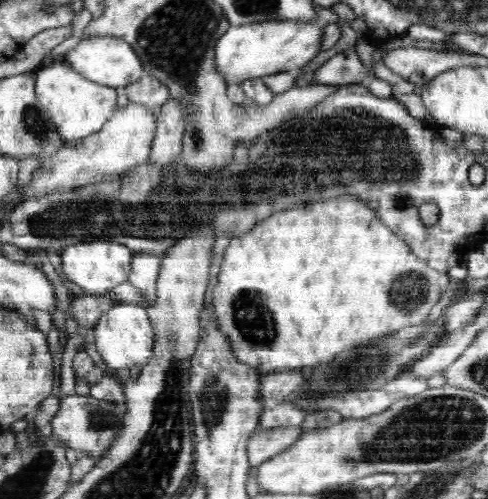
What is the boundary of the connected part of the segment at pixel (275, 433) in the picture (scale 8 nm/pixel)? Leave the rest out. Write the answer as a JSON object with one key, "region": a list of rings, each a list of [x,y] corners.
{"region":[[[258,425],[253,430],[253,434],[249,436],[249,440],[247,440],[247,454],[250,466],[252,468],[258,467],[262,462],[269,460],[276,454],[281,454],[289,446],[295,444],[296,439],[299,438],[302,432],[303,428],[300,426],[265,428],[265,430],[262,430],[260,425]]]}

